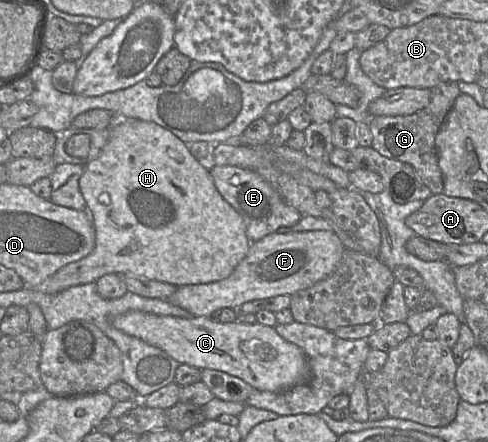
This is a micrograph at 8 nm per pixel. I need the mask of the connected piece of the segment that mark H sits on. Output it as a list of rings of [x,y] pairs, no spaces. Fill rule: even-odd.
[[[116,118],[109,127],[109,137],[101,154],[87,164],[79,179],[80,191],[92,214],[95,228],[95,246],[86,257],[60,268],[54,275],[36,287],[47,294],[56,294],[69,287],[97,281],[103,275],[117,273],[119,275],[136,275],[147,279],[168,282],[178,286],[189,284],[206,284],[227,278],[240,262],[247,256],[252,241],[247,236],[242,216],[222,197],[217,190],[210,170],[204,168],[188,149],[188,144],[160,125],[136,118]]]

